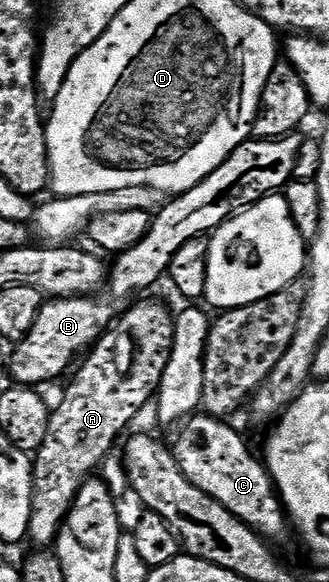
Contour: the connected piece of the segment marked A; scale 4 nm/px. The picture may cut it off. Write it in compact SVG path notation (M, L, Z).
M150 303L138 305L124 317L122 315L114 329L105 332L79 364L80 371L65 391L62 403L53 408L46 439L34 455L29 538L56 538L76 500L78 489L95 472L93 470L100 461L98 445L108 445L116 440L144 405L153 400L172 352L174 327L175 318L164 306Z

